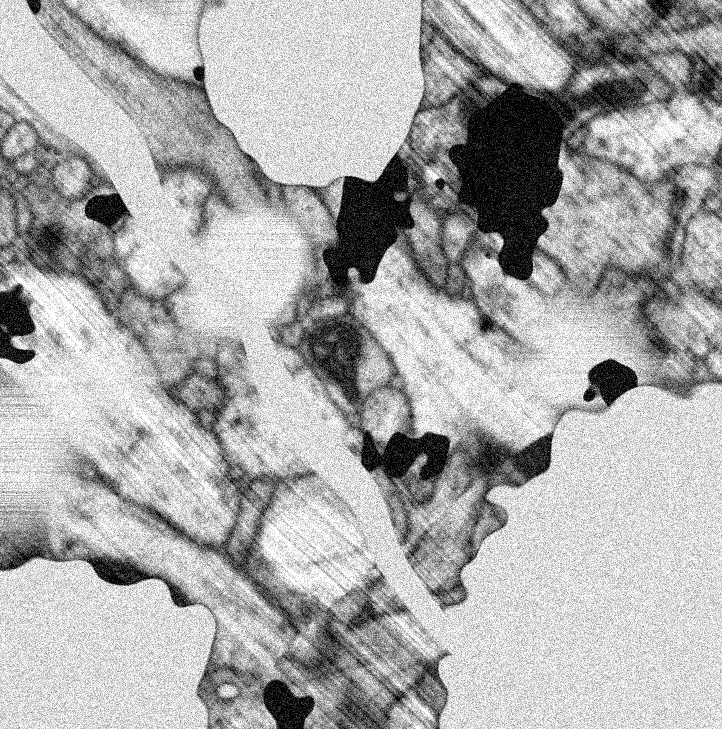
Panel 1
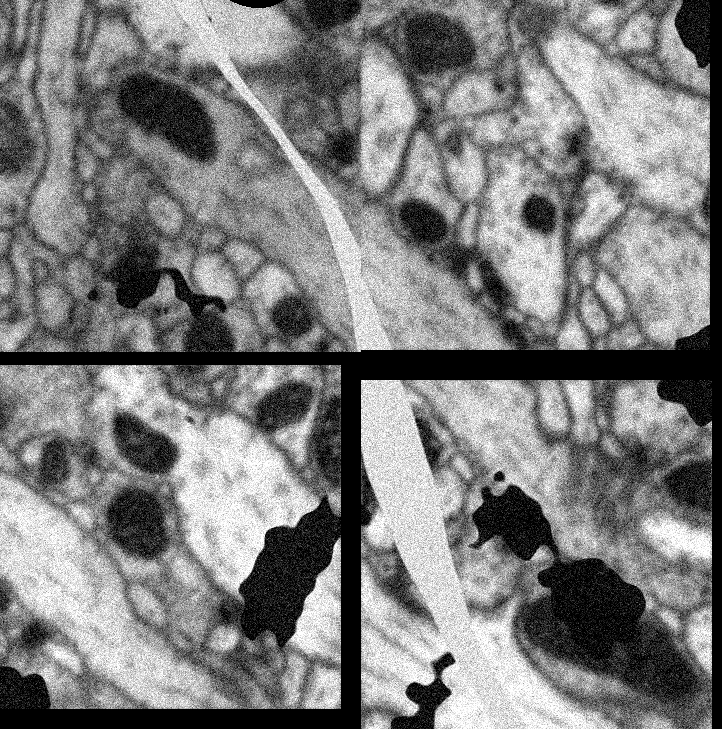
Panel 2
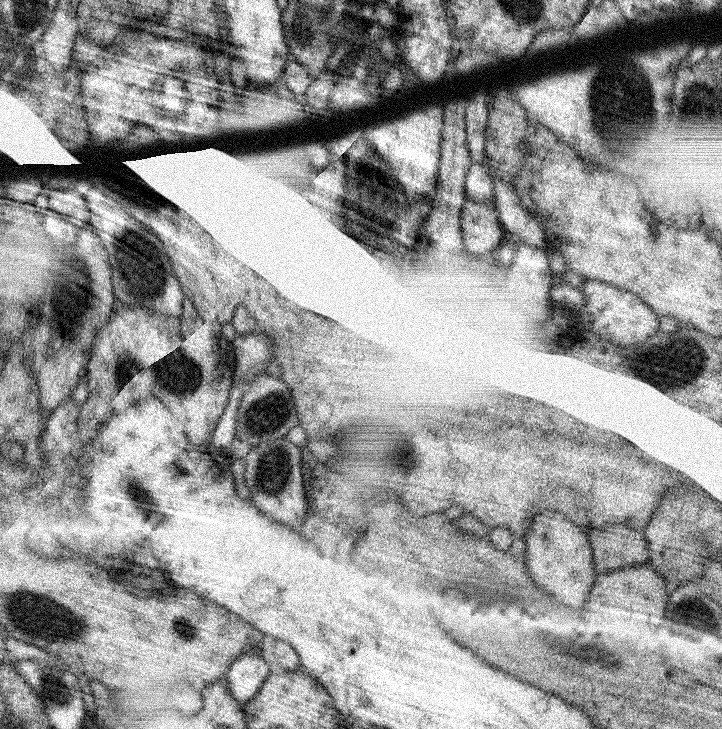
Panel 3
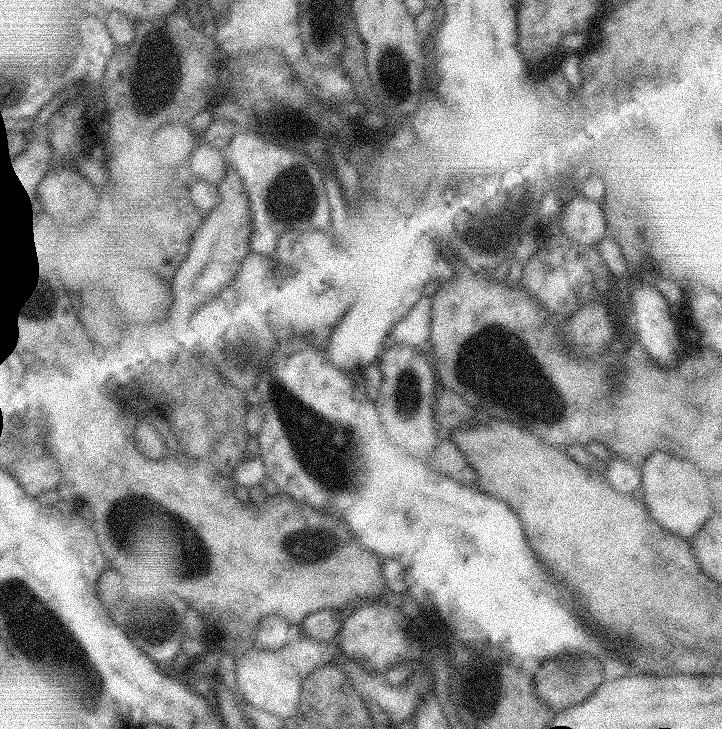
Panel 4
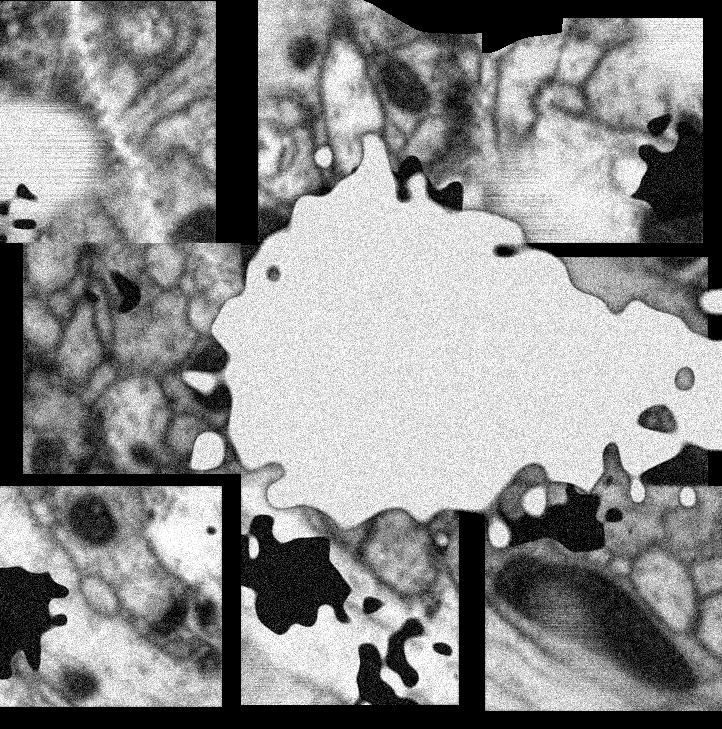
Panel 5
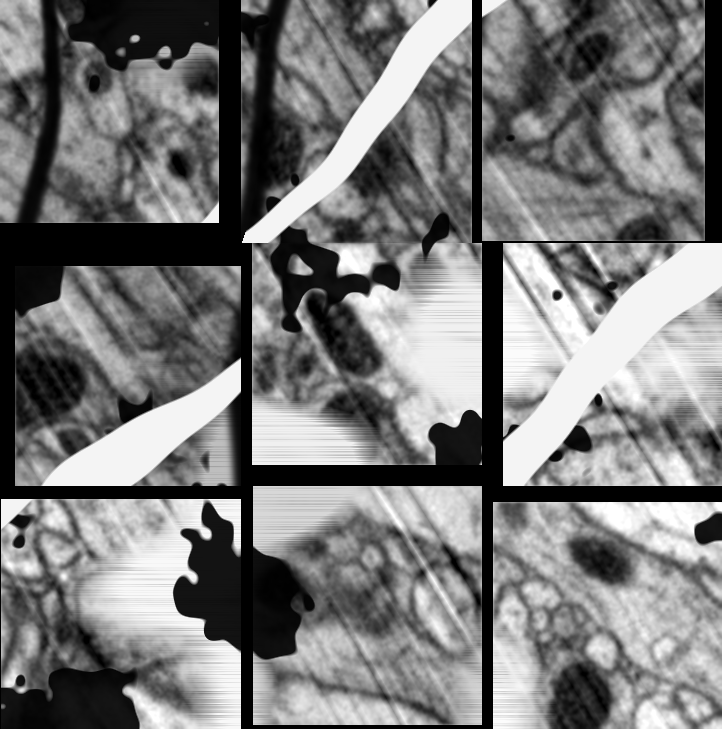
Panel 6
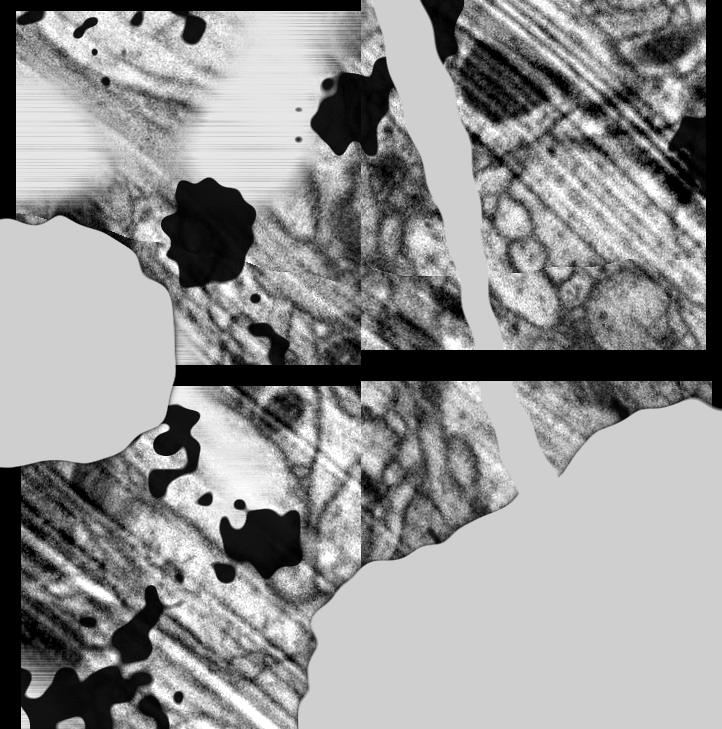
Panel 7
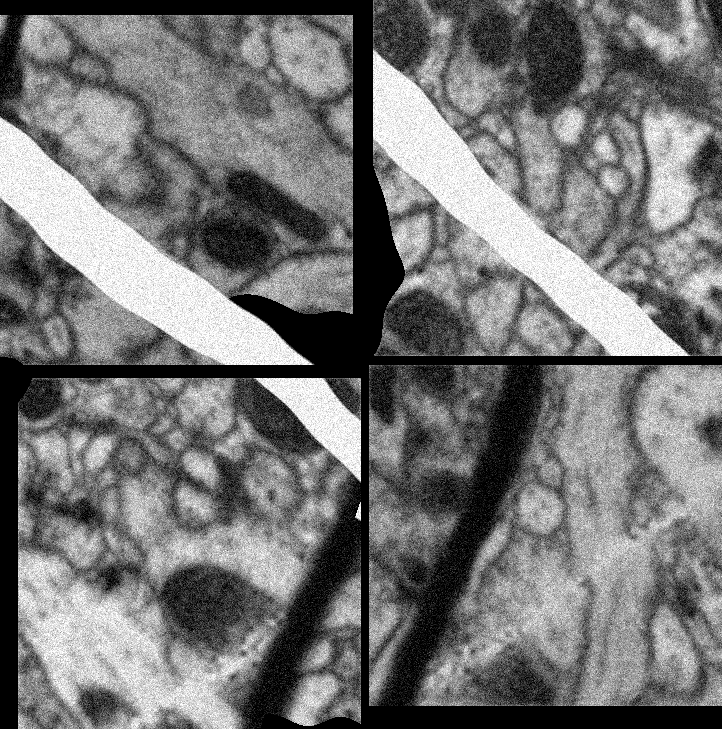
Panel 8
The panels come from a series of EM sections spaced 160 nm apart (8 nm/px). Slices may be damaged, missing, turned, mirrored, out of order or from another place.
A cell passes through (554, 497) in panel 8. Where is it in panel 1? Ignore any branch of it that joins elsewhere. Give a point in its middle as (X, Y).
(541, 270)

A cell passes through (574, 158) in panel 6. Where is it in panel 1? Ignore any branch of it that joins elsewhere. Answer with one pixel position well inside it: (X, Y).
(440, 560)

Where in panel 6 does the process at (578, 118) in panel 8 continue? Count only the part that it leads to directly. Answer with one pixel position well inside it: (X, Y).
(598, 648)

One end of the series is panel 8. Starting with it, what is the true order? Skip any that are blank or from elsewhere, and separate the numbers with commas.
8, 4, 3, 5, 2, 6, 7, 1

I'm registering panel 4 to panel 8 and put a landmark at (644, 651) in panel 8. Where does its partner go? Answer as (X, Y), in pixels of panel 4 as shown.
(638, 368)

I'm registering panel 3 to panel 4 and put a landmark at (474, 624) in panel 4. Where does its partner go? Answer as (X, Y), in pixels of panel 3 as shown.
(376, 710)

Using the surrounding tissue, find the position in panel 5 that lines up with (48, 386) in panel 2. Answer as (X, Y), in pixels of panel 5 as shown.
(41, 393)

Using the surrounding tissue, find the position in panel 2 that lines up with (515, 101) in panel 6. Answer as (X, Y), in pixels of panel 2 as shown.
(378, 681)

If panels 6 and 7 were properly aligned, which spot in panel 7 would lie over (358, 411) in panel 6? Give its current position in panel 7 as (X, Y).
(105, 468)

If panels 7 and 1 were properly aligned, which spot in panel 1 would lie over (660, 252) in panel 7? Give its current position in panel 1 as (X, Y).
(677, 274)

